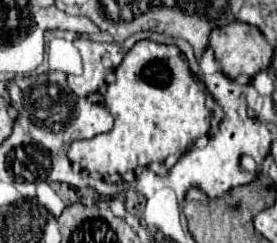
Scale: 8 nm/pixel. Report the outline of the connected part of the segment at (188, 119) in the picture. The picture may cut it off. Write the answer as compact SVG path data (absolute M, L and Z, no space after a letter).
M147 39L137 41L115 69L115 81L107 89L105 107L115 119L113 129L107 135L75 141L69 147L71 161L101 175L123 175L139 165L145 167L153 161L165 161L171 153L185 151L197 137L205 135L211 121L205 93L197 87L179 47Z

